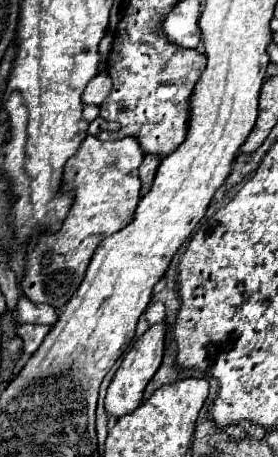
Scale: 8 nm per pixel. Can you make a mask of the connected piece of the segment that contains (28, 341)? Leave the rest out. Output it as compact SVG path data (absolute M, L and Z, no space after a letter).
M21 325L21 327L17 327L17 335L23 339L23 351L27 355L33 355L39 349L39 345L43 343L49 329L51 329L49 325Z

